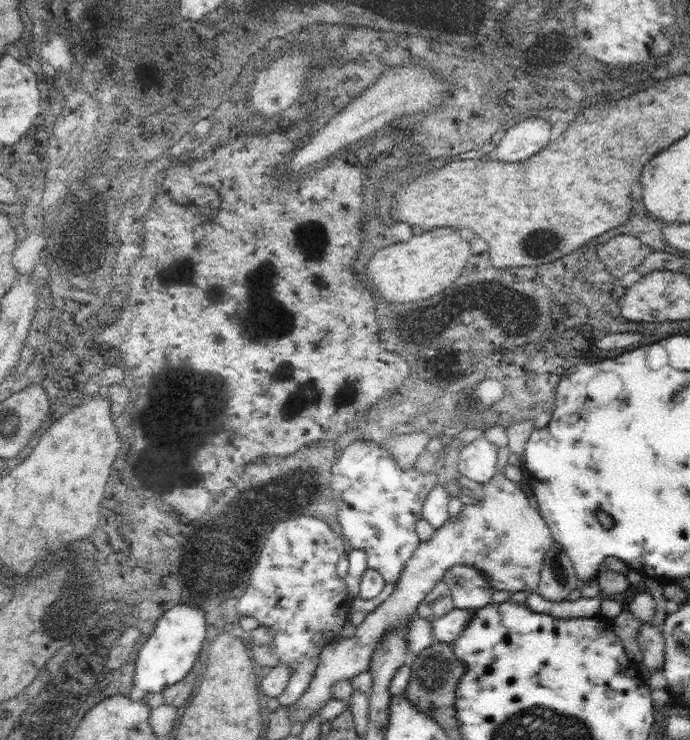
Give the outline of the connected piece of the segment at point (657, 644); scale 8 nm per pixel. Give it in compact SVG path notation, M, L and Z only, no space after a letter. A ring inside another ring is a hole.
M647 622L638 631L637 642L643 655L641 667L655 672L663 668L665 662L665 639L661 630L656 630Z

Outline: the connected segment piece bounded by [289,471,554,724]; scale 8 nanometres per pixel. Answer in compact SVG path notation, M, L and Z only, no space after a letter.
M502 471L496 472L488 483L484 483L478 493L480 498L478 498L477 504L465 501L464 508L457 516L450 517L440 528L435 529L430 540L421 542L416 547L412 557L406 561L406 566L402 569L400 580L396 583L392 594L364 618L364 621L357 626L354 637L346 639L339 637L322 650L315 678L310 680L306 692L298 698L296 704L289 708L292 722L305 724L313 714L319 712L332 698L332 685L334 683L340 680L350 680L362 672L369 671L373 652L376 651L388 630L394 630L396 626L402 624L402 620L416 615L420 602L431 592L434 585L442 580L445 570L451 566L464 564L474 567L479 573L482 573L482 576L490 582L496 591L505 590L515 593L525 590L531 593L537 592L546 551L554 544L554 538L548 525L544 522L533 500L526 496L526 492L519 487L518 483L511 482L509 478L506 478Z

